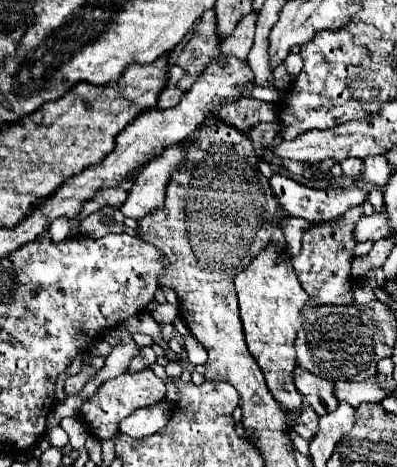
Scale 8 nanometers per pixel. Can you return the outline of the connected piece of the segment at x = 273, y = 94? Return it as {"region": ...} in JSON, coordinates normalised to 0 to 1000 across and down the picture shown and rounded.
{"region":[[[640,182],[635,208],[660,212],[660,216],[675,216],[675,221],[695,221],[705,212],[700,208],[700,191],[690,191],[690,186],[655,186],[655,182]]]}

